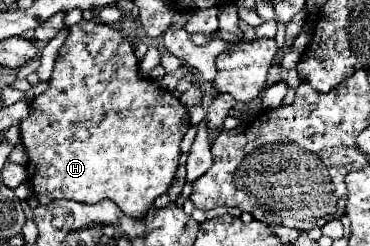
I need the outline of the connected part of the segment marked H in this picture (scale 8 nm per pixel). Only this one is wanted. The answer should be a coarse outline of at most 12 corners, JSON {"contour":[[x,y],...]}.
{"contour":[[69,27],[29,103],[27,181],[141,217],[187,109],[133,45]]}

